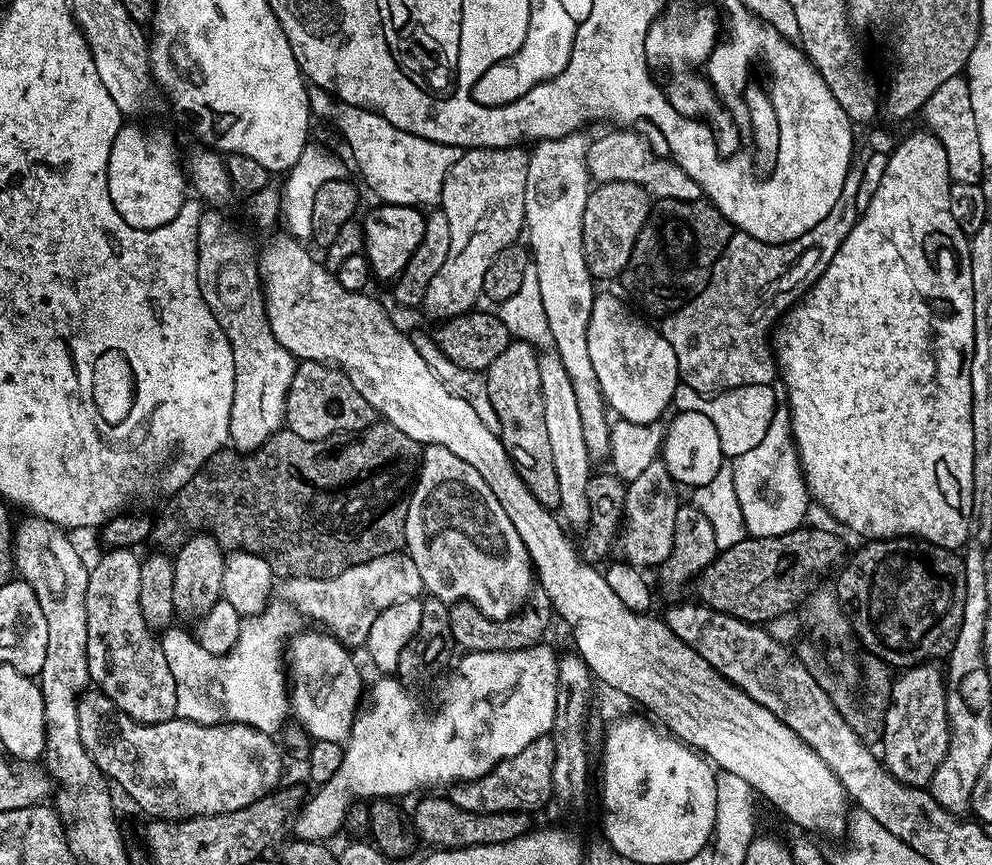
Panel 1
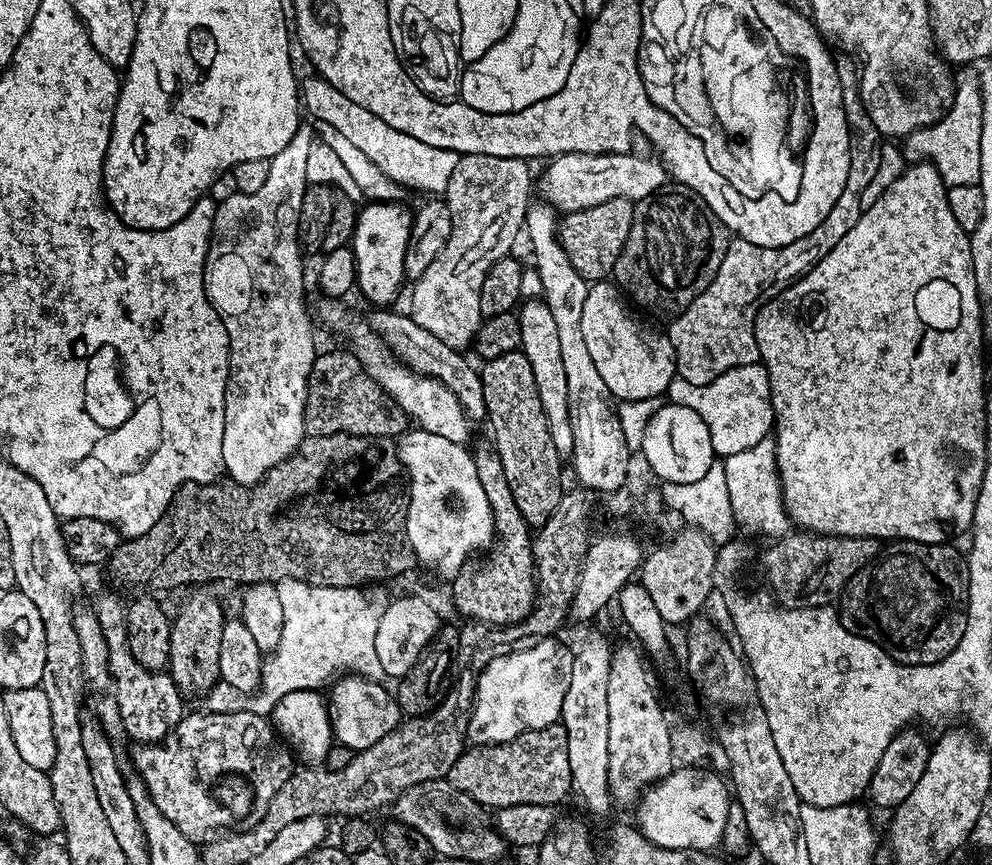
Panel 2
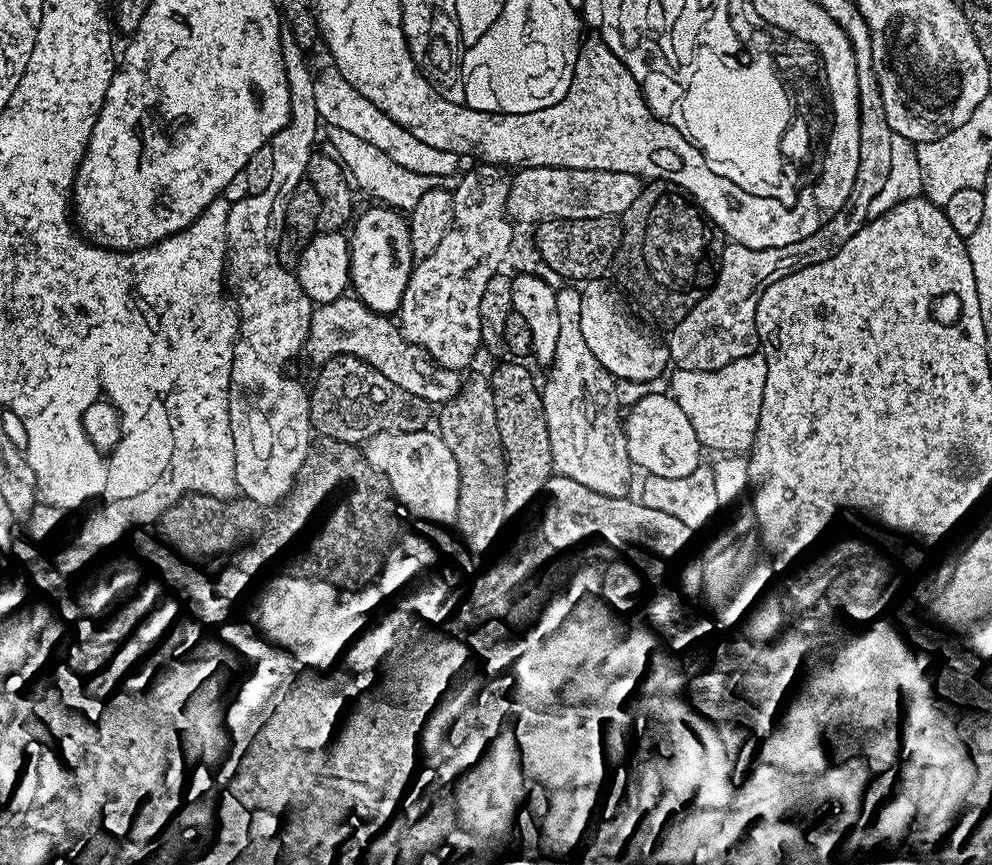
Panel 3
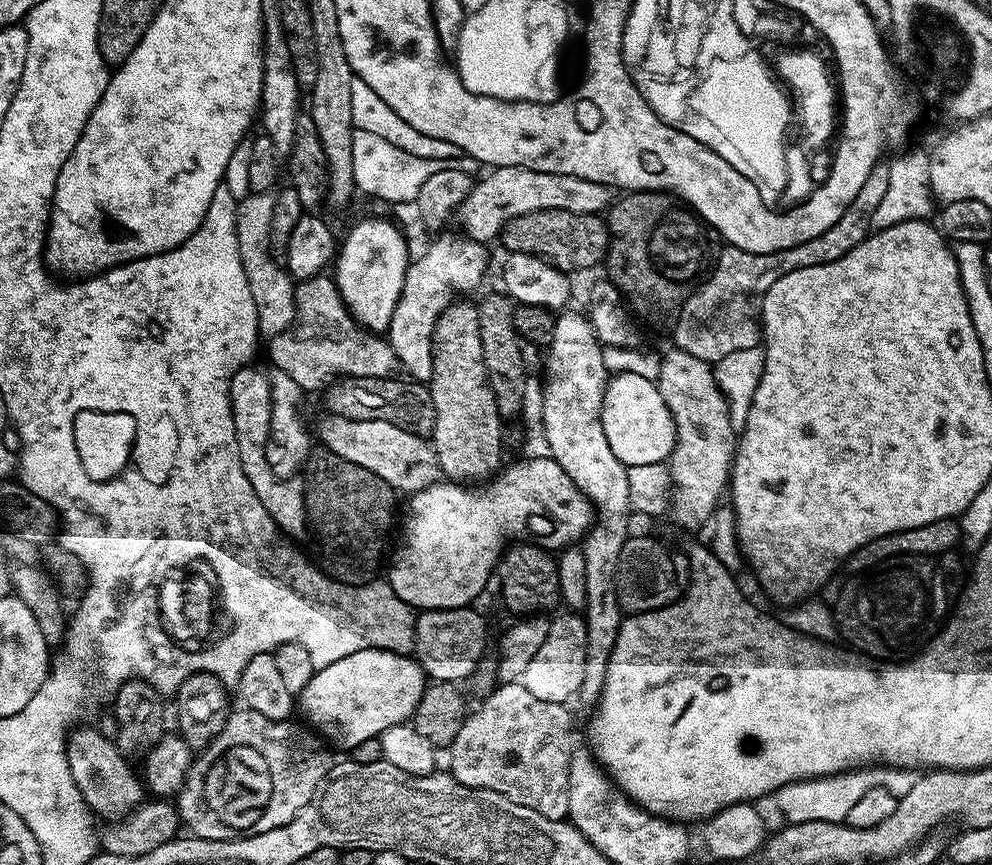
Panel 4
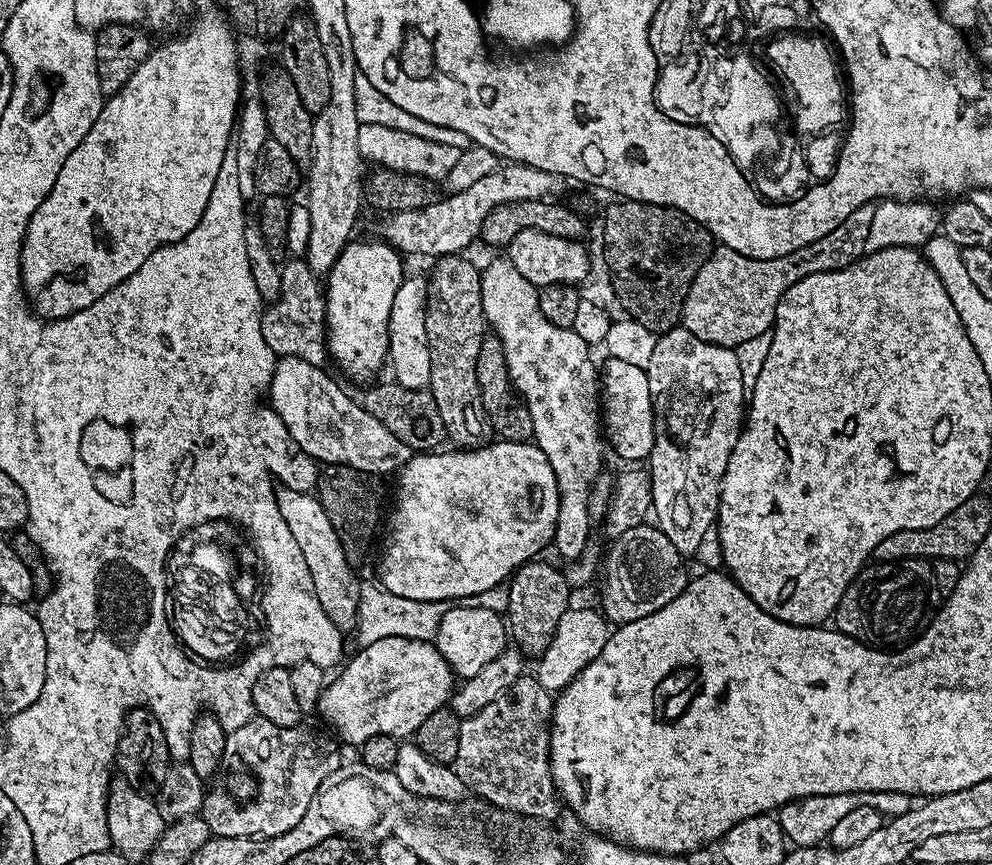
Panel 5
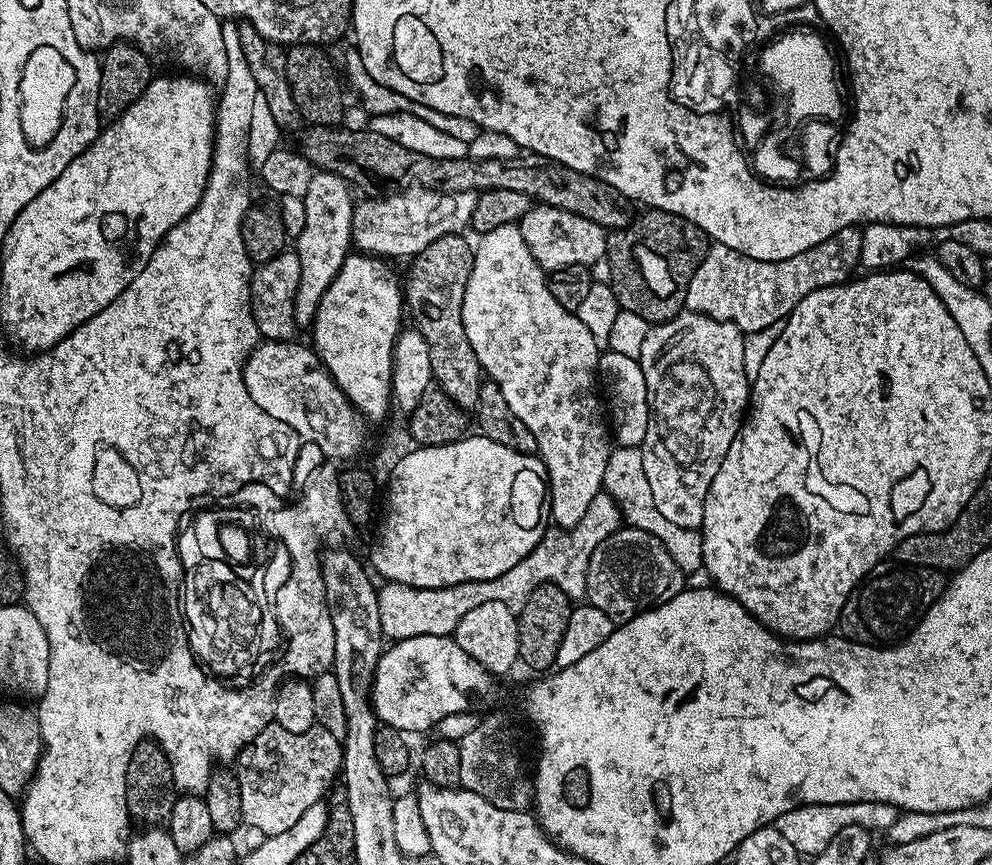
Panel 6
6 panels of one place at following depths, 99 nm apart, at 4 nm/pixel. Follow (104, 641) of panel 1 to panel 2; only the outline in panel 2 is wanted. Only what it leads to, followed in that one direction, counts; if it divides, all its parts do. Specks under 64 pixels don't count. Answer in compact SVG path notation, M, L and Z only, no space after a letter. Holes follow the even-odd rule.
M104 592L97 598L94 611L109 650L110 688L118 702L123 731L127 734L129 732L141 745L154 744L156 742L152 738L152 732L156 732L160 724L168 728L168 724L173 724L172 716L179 716L181 719L186 715L185 697L167 671L152 671L135 660L128 645L128 609L125 601L120 601L112 592Z

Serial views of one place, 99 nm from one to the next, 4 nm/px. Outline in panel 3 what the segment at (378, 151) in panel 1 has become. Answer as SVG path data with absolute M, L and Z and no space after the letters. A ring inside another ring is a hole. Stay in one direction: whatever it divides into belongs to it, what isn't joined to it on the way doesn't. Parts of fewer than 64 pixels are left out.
M335 66L327 67L315 73L316 81L314 82L314 106L318 106L318 114L325 125L357 126L356 124L360 124L358 135L363 140L368 140L370 146L378 146L382 154L398 162L398 166L406 170L414 170L414 174L426 174L439 178L439 176L448 176L461 167L462 160L452 160L452 152L426 146L426 142L418 142L418 138L414 138L410 130L398 126L398 122L382 114L382 110L378 110L378 106L370 102L370 98L358 94L358 90L354 90L354 86L350 86L350 82L342 78L342 74Z

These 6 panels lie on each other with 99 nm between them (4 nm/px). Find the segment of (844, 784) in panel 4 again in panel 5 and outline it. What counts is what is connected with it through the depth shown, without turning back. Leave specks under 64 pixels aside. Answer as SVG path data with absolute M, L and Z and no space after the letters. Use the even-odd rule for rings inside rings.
M855 792L854 794L830 794L829 796L807 796L784 804L778 809L780 828L796 848L815 848L823 845L831 837L834 826L850 810L858 810L858 806L870 806L878 810L881 818L891 818L906 814L914 807L913 797L897 792Z

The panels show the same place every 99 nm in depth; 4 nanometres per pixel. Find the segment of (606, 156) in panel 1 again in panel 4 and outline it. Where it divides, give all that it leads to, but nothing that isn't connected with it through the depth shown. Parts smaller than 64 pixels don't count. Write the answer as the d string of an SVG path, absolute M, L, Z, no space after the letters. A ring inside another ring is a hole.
M506 166L505 168L492 168L489 176L485 180L477 179L472 185L470 194L458 209L460 216L459 231L467 239L476 240L482 245L487 245L488 240L495 241L499 237L501 230L508 225L511 220L518 218L522 214L534 214L538 210L570 210L574 214L600 214L613 203L613 189L598 182L586 182L586 178L574 178L570 174L546 174L538 170L529 168L519 168L518 166Z

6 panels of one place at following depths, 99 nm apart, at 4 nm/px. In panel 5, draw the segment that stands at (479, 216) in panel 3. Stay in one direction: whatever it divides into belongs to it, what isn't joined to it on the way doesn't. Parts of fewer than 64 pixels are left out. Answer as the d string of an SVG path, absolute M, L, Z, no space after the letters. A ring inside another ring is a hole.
M412 274L405 275L404 281L398 286L398 294L394 294L394 306L390 306L390 330L388 331L388 358L387 363L392 364L391 379L395 383L400 384L403 388L428 388L430 382L430 346L426 338L426 314L428 313L428 281L422 275L412 276Z

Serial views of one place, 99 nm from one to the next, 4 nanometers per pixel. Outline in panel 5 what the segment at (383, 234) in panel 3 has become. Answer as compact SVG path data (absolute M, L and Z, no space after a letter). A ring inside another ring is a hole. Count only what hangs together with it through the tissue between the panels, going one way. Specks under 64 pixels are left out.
M379 239L358 240L344 247L326 274L326 347L329 357L333 361L336 359L337 366L350 379L368 380L380 367L385 367L390 306L394 306L394 294L398 294L398 286L404 281L406 269L400 261L401 253L391 244Z

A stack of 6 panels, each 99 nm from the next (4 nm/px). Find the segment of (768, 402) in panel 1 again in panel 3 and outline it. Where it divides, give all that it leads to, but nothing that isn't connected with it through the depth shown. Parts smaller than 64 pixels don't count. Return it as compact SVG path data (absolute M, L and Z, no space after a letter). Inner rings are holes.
M756 351L746 358L734 358L726 366L709 372L695 372L676 368L671 373L672 399L682 406L686 418L690 418L690 426L694 426L694 434L698 434L701 445L715 454L748 454L751 453L752 443L758 430L758 418L762 414L762 394L766 390L766 358L763 351Z

